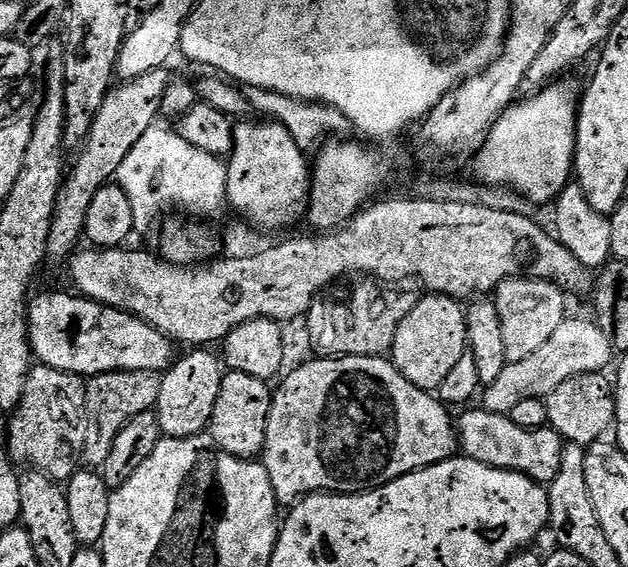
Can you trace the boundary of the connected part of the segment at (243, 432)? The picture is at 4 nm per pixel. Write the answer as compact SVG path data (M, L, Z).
M227 371L221 381L217 405L213 405L213 417L209 428L211 440L225 453L238 459L254 460L262 456L272 394L268 380L249 377L249 373Z

